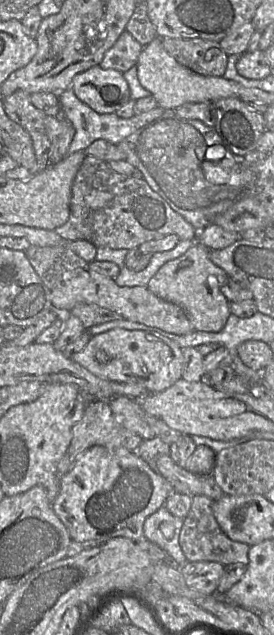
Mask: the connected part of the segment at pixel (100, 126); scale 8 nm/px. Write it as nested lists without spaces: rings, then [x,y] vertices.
[[[71,88],[60,92],[58,94],[58,98],[61,105],[61,117],[69,122],[75,129],[75,135],[69,146],[68,154],[72,154],[77,151],[85,151],[87,147],[97,139],[104,139],[113,144],[118,144],[137,129],[160,118],[165,112],[165,109],[157,106],[148,112],[134,114],[131,118],[125,119],[119,117],[116,113],[97,113],[79,100]]]

